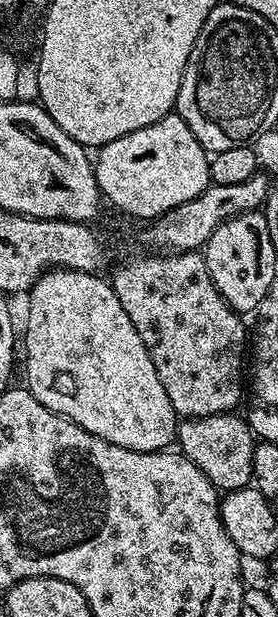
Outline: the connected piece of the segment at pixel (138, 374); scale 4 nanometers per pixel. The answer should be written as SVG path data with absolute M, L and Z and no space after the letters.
M45 270L44 275L36 281L31 290L27 291L28 319L24 322L22 330L22 362L24 358L24 374L28 377L26 389L32 393L34 400L50 412L60 414L63 418L70 419L78 428L106 440L110 444L118 444L118 448L130 448L138 452L154 452L155 450L168 450L176 442L176 428L178 415L170 404L170 396L166 396L166 388L162 388L162 380L154 368L154 360L150 360L150 352L146 344L142 344L142 336L138 336L138 328L130 324L130 316L126 316L126 308L122 308L122 300L114 292L111 281L105 280L100 274L87 274L77 270Z

